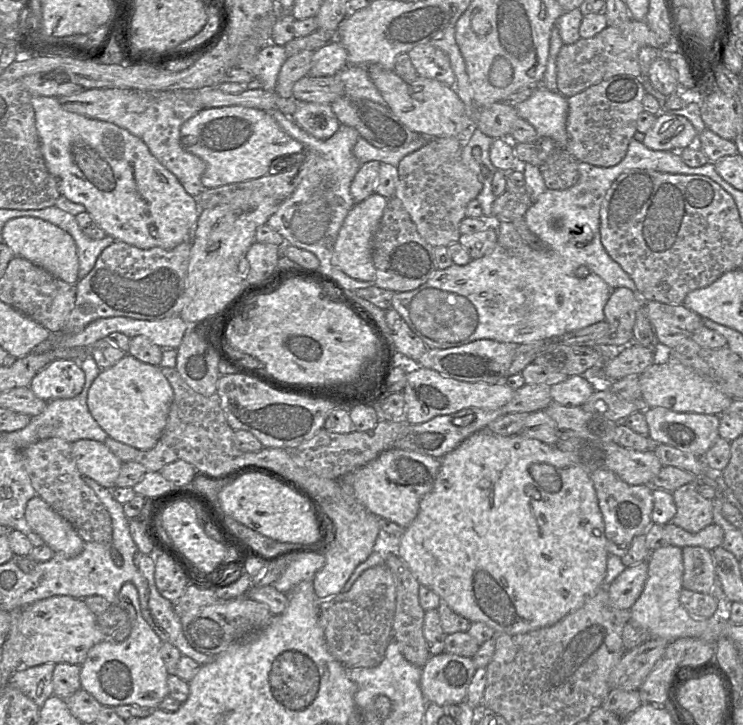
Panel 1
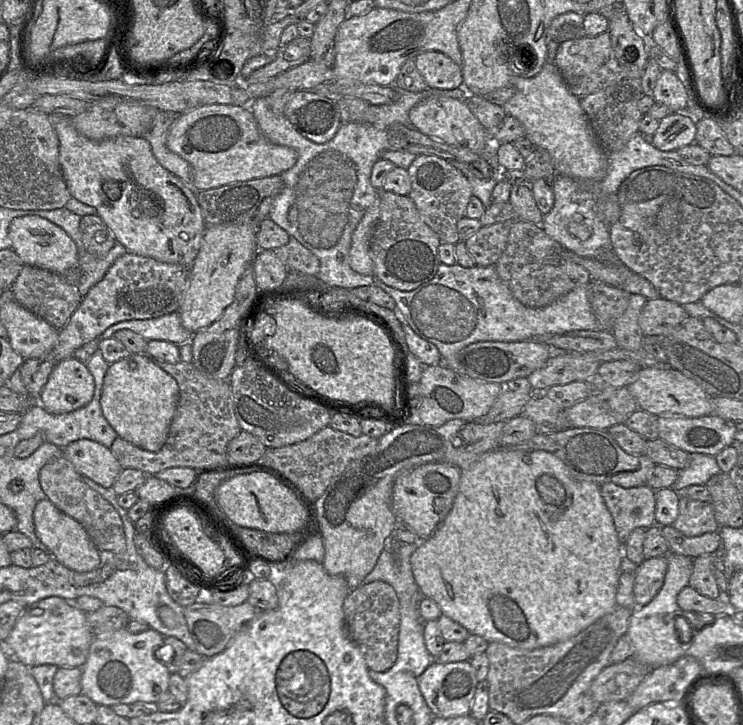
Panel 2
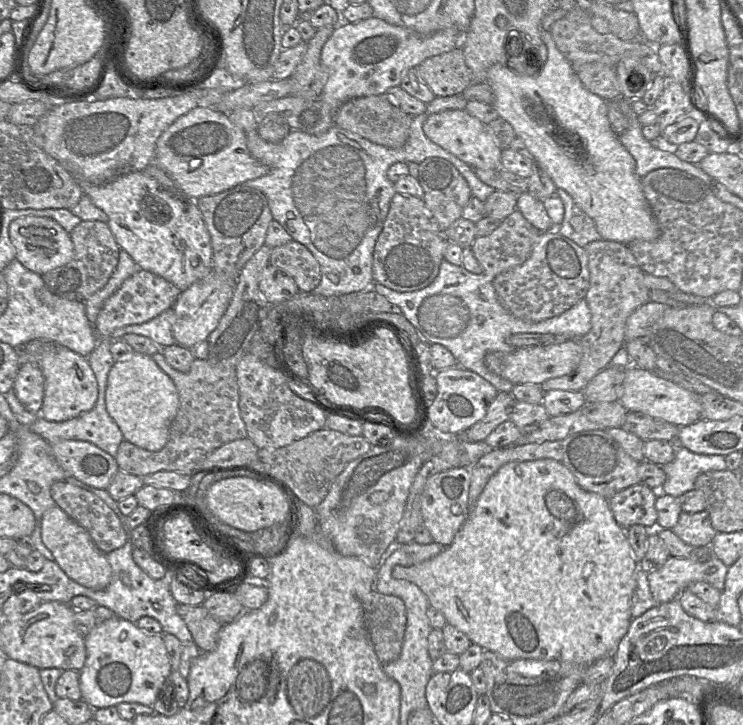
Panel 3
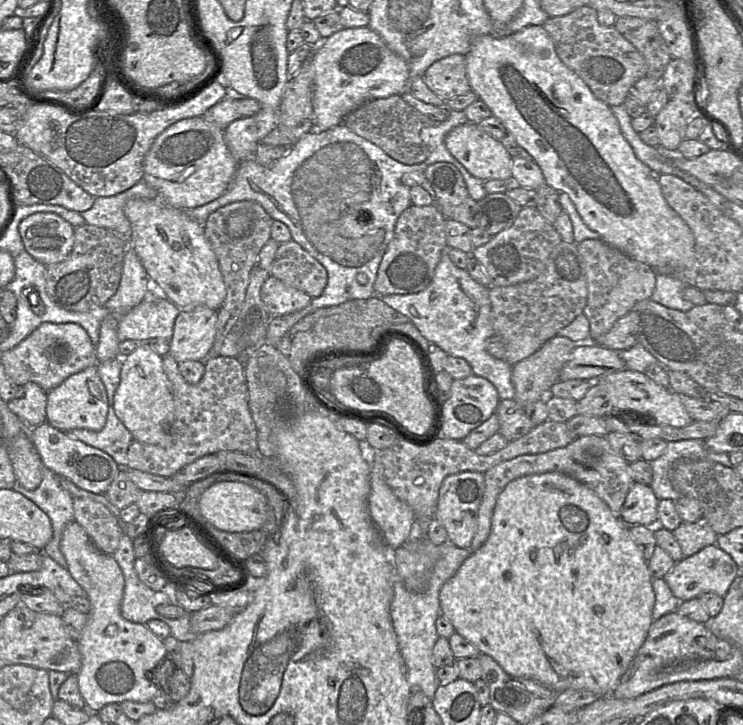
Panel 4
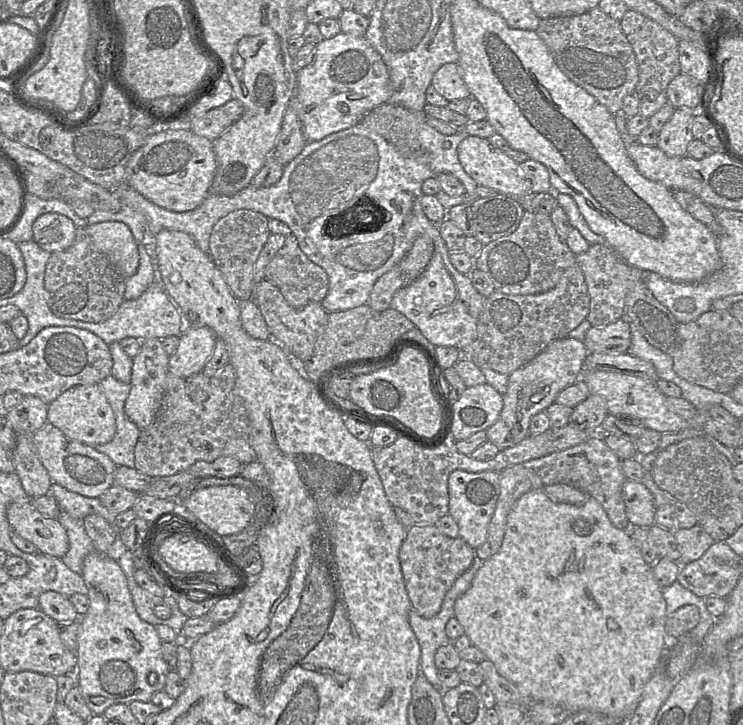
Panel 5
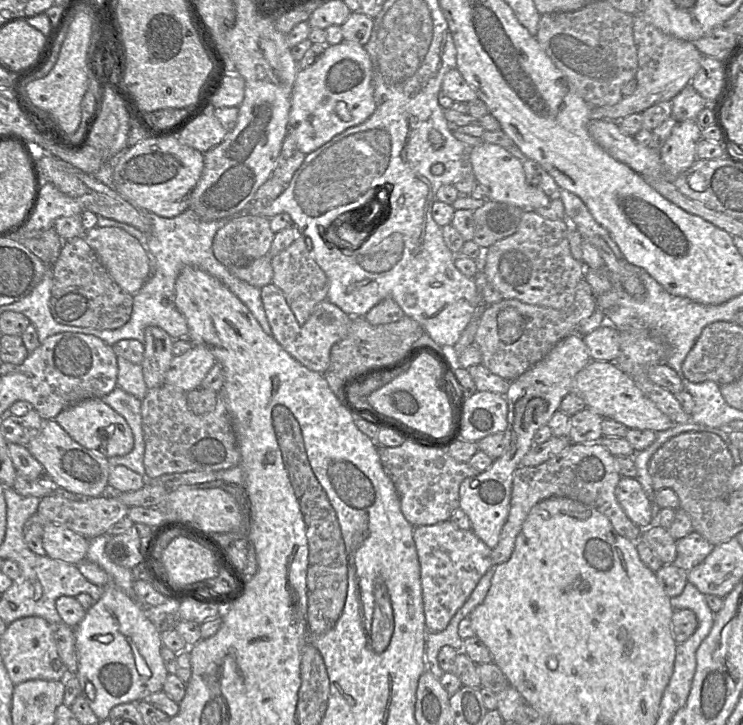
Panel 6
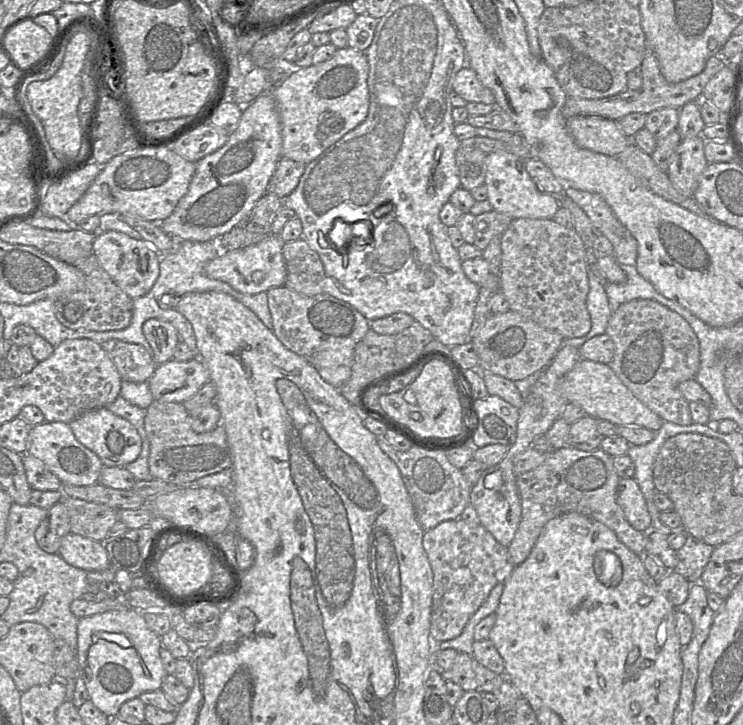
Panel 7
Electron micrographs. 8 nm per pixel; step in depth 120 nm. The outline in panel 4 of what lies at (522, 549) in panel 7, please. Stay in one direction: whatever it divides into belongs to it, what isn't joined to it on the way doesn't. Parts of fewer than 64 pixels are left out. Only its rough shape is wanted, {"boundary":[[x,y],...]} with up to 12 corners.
{"boundary":[[606,436],[524,454],[484,473],[471,553],[487,540],[497,498],[522,476],[560,472],[618,516],[634,483]]}

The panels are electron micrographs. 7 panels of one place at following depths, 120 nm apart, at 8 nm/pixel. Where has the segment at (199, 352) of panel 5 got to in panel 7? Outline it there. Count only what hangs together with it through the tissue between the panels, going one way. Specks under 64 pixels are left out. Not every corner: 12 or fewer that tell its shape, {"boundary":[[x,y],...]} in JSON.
{"boundary":[[198,356],[157,365],[154,400],[184,403],[209,380]]}

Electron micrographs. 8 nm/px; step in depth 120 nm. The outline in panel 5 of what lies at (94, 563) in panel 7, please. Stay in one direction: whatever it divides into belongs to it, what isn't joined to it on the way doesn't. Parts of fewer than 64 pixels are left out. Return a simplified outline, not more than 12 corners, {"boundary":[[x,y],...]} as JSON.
{"boundary":[[30,502],[7,508],[11,531],[61,559],[69,540]]}

